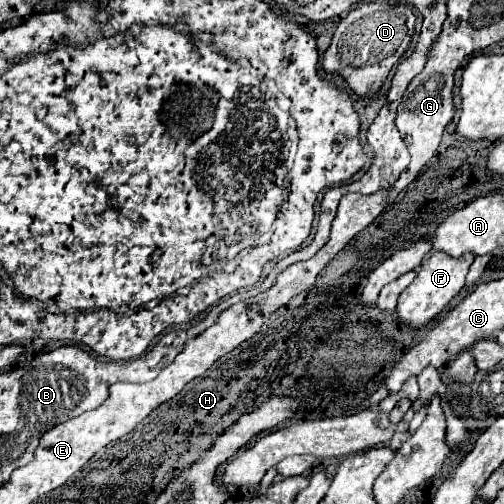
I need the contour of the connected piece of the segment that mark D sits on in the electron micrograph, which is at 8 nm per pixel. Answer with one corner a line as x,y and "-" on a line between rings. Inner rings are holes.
392,1
364,3
340,21
332,45
324,53
322,67
328,73
340,73
356,95
376,93
394,65
404,57
416,29
416,15
410,7

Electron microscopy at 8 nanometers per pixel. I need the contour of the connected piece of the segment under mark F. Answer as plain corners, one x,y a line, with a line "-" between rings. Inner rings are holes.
436,251
428,261
422,263
416,279
400,295
398,307
396,307
398,319
402,319
402,323
412,325
412,327
422,327
422,325
430,323
462,291
462,287
466,285
466,273
468,273
472,261
474,261
474,255
470,255
470,253
454,259
454,257
446,255
444,251

